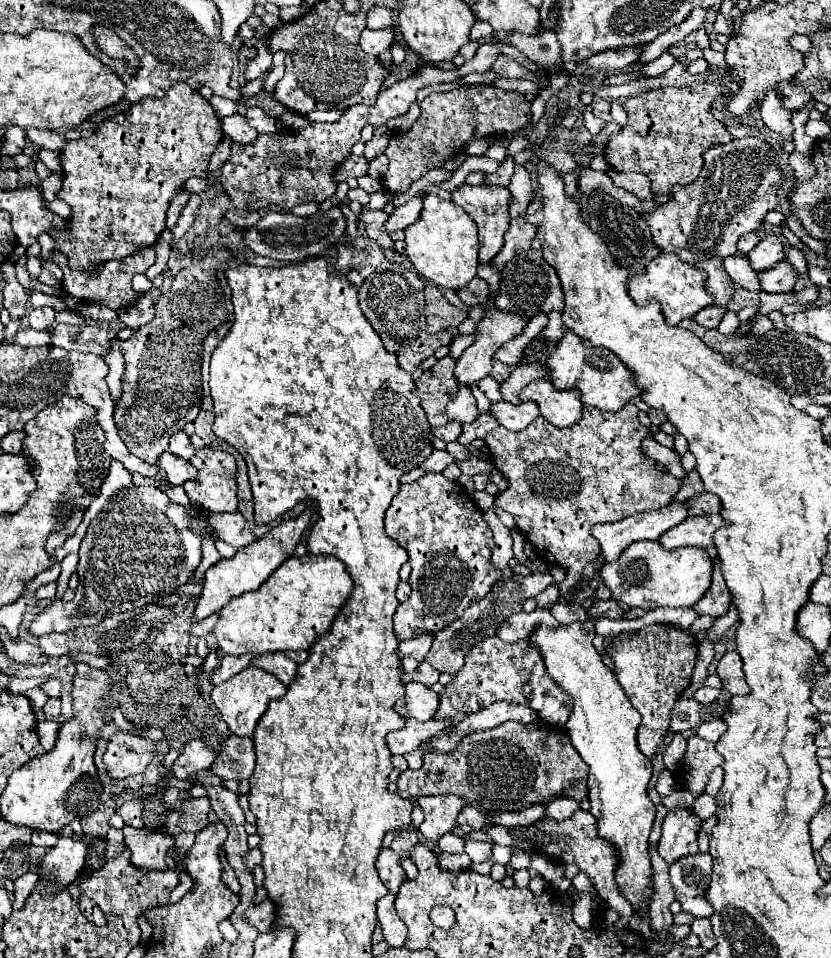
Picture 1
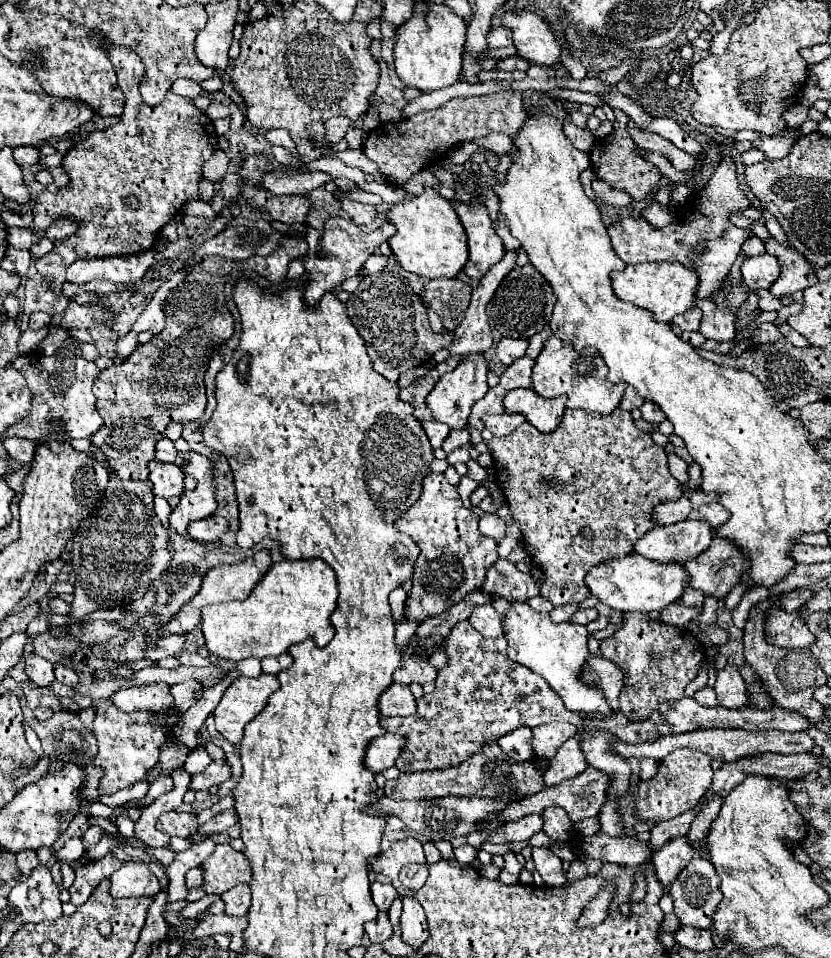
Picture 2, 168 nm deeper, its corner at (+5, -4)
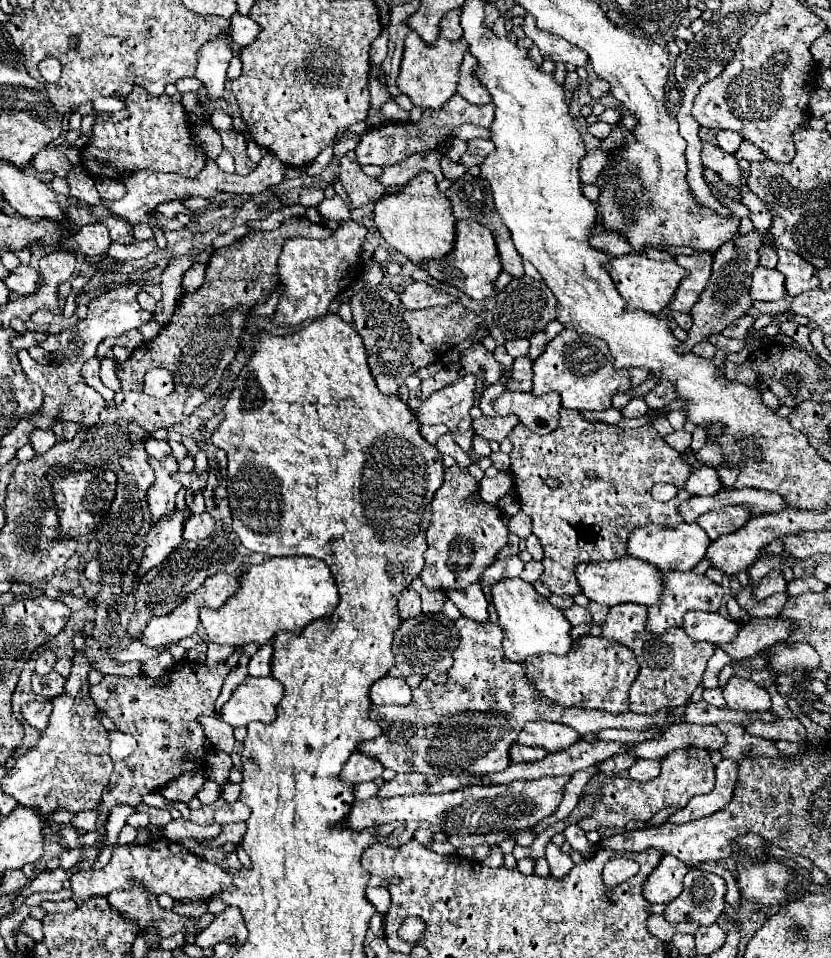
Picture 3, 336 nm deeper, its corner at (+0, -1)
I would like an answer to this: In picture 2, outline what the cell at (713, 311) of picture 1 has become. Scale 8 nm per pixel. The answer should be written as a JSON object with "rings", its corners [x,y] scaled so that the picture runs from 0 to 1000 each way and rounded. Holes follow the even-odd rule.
{"rings":[[[833,319],[830,324],[826,324],[826,328],[816,328],[811,332],[811,338],[818,344],[840,344],[842,334],[845,334],[845,324],[840,319]]]}

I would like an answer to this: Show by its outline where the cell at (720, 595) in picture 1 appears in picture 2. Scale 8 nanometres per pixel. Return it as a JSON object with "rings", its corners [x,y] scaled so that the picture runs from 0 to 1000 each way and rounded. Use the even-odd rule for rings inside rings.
{"rings":[[[859,559],[854,572],[833,587],[826,587],[823,593],[833,614],[859,624],[871,624],[890,608],[893,595],[898,595],[898,582],[888,578],[888,570]]]}

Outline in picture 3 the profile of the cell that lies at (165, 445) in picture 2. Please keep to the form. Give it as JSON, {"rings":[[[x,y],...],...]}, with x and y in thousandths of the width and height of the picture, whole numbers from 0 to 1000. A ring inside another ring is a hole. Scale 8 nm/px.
{"rings":[[[177,458],[174,460],[174,471],[179,473],[179,477],[187,477],[187,479],[199,479],[201,475],[206,475],[203,462],[194,460],[194,458]]]}

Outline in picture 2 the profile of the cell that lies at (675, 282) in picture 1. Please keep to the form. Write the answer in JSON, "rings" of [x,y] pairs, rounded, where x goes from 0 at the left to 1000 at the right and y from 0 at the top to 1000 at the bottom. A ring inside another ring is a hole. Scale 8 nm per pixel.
{"rings":[[[816,273],[763,276],[763,278],[753,278],[751,284],[739,284],[734,290],[736,290],[736,303],[746,313],[761,315],[768,322],[782,324],[787,334],[792,336],[809,336],[813,328],[821,328],[828,322],[833,322],[838,313],[840,286],[835,286],[835,282]]]}

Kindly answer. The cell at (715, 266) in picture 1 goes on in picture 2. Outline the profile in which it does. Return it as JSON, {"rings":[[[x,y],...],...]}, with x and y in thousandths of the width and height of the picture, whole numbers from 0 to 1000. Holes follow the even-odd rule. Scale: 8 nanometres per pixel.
{"rings":[[[854,311],[847,313],[838,313],[838,317],[845,322],[847,332],[842,336],[842,349],[852,355],[862,355],[862,357],[876,357],[886,353],[886,330],[881,326],[871,326],[864,324],[859,319],[859,313],[854,315]]]}

